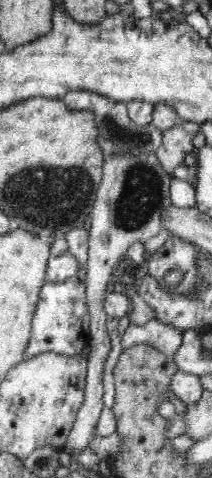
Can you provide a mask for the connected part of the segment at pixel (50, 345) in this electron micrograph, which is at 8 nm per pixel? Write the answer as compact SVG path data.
M77 276L65 282L51 283L46 281L38 296L35 314L32 318L32 332L29 344L25 350L25 358L35 356L42 352L56 352L65 355L81 355L83 348L90 344L90 314L87 306L86 285Z

